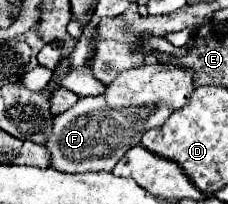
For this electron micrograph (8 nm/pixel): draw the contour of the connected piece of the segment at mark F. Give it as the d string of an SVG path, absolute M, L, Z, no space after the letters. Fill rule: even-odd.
M160 62L120 72L104 96L80 98L72 108L54 116L52 134L44 144L50 154L48 166L68 174L92 170L112 172L124 152L140 144L146 130L162 126L174 110L188 102L194 90L192 78L194 74L190 70Z

